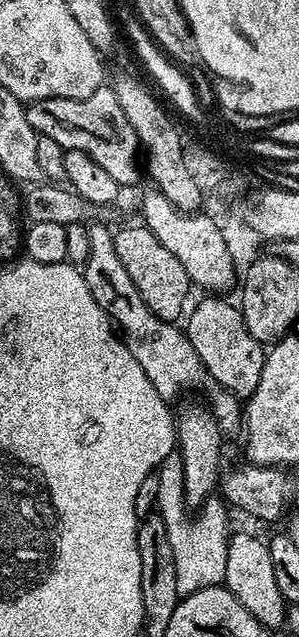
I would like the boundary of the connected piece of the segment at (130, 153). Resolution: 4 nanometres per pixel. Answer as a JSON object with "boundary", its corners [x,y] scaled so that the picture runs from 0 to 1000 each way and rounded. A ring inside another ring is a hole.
{"boundary":[[[338,138],[284,154],[157,154],[137,160],[90,162],[94,187],[100,201],[114,201],[120,209],[167,214],[167,220],[194,220],[194,226],[217,235],[258,235],[288,239],[341,264],[355,264],[355,272],[381,276],[381,283],[408,295],[428,295],[428,290],[455,279],[455,254],[462,261],[462,224],[448,201],[435,201],[435,188],[421,188],[421,176],[395,163],[395,151],[381,151],[371,138]]]}

